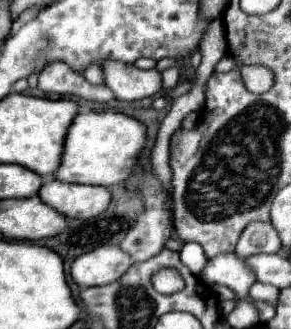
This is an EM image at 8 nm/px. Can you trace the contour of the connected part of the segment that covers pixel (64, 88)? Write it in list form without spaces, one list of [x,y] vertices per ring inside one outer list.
[[[51,62],[39,74],[39,88],[43,92],[63,94],[63,96],[77,96],[91,102],[107,102],[113,100],[113,92],[105,86],[89,84],[83,74],[71,70],[65,62]]]

